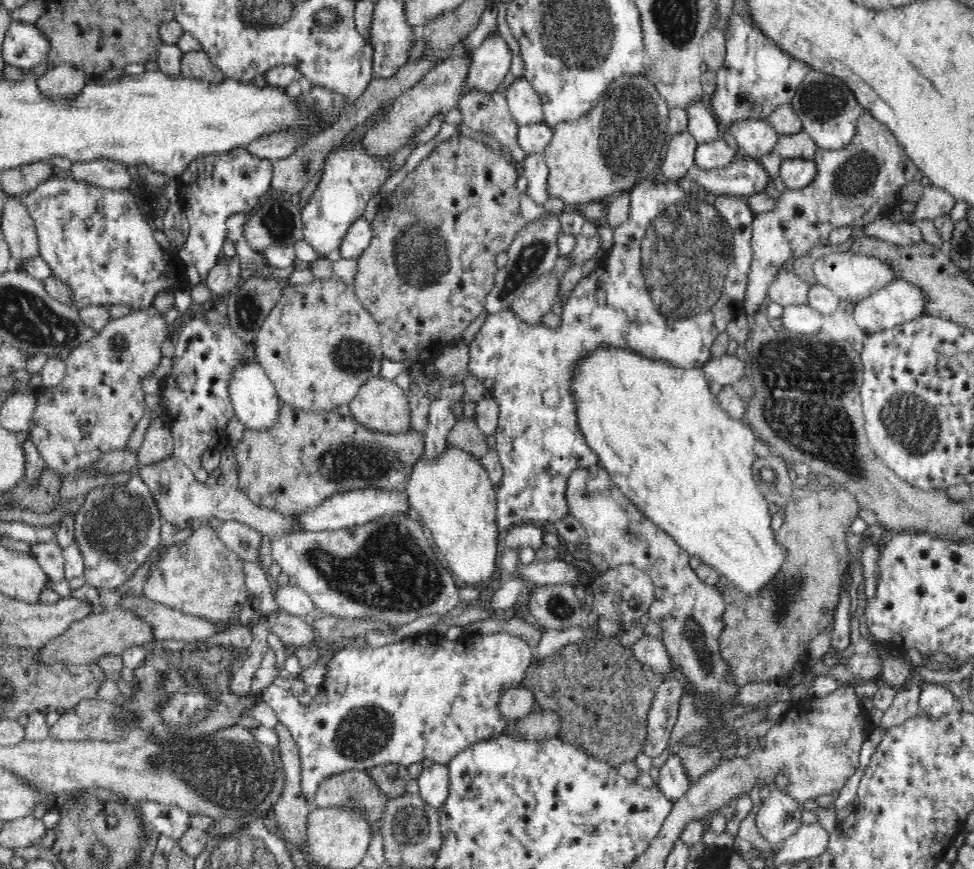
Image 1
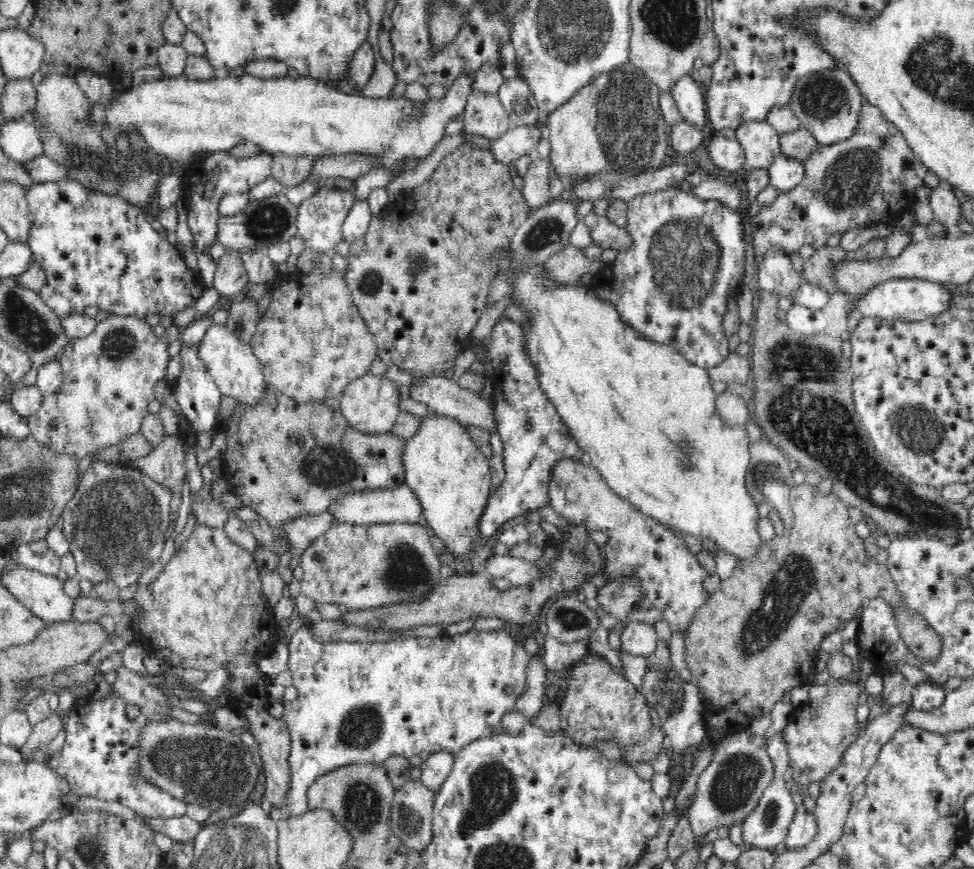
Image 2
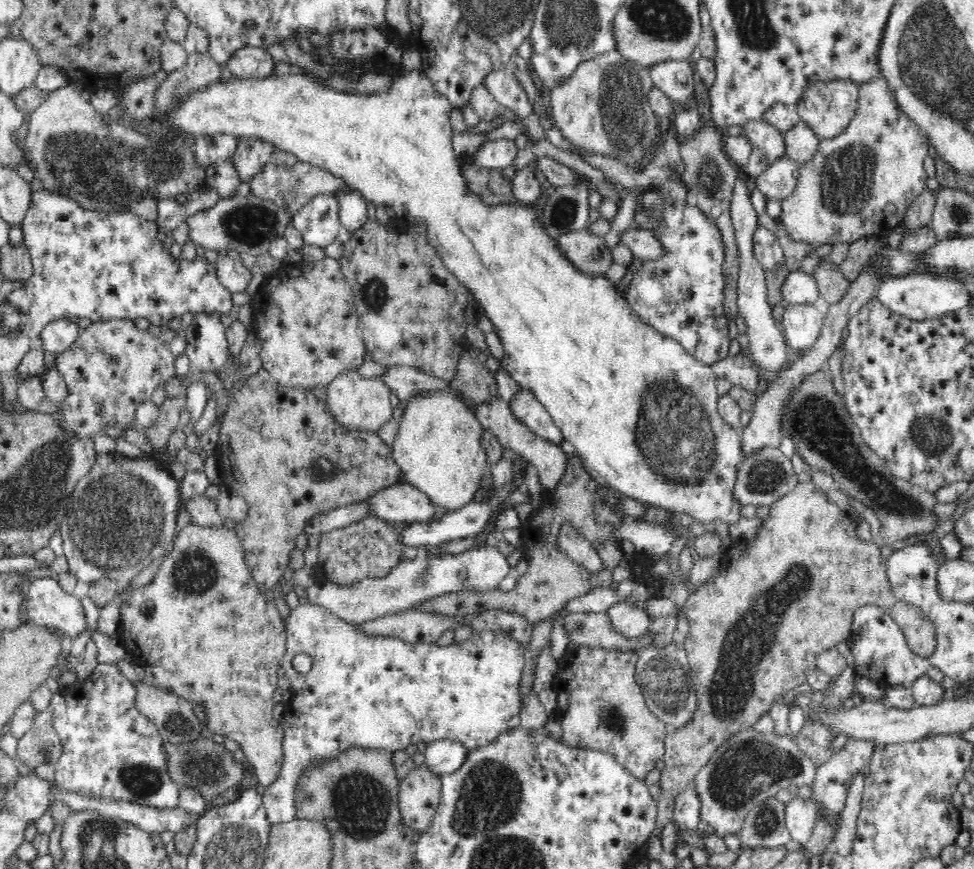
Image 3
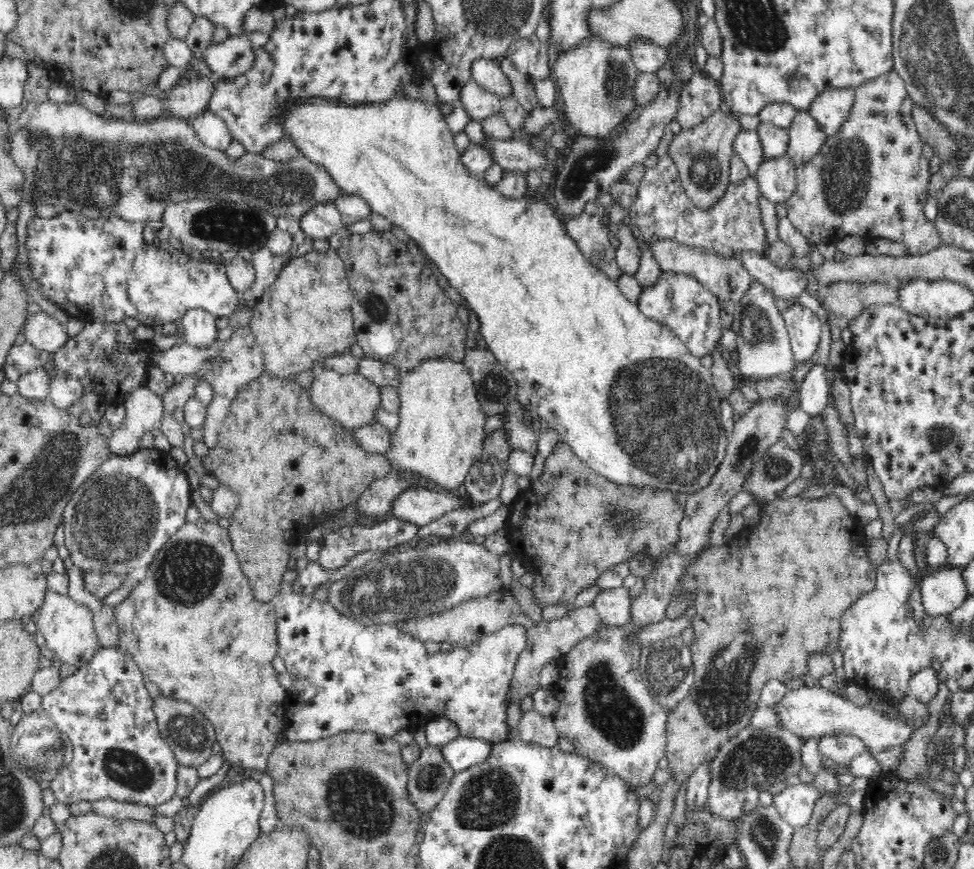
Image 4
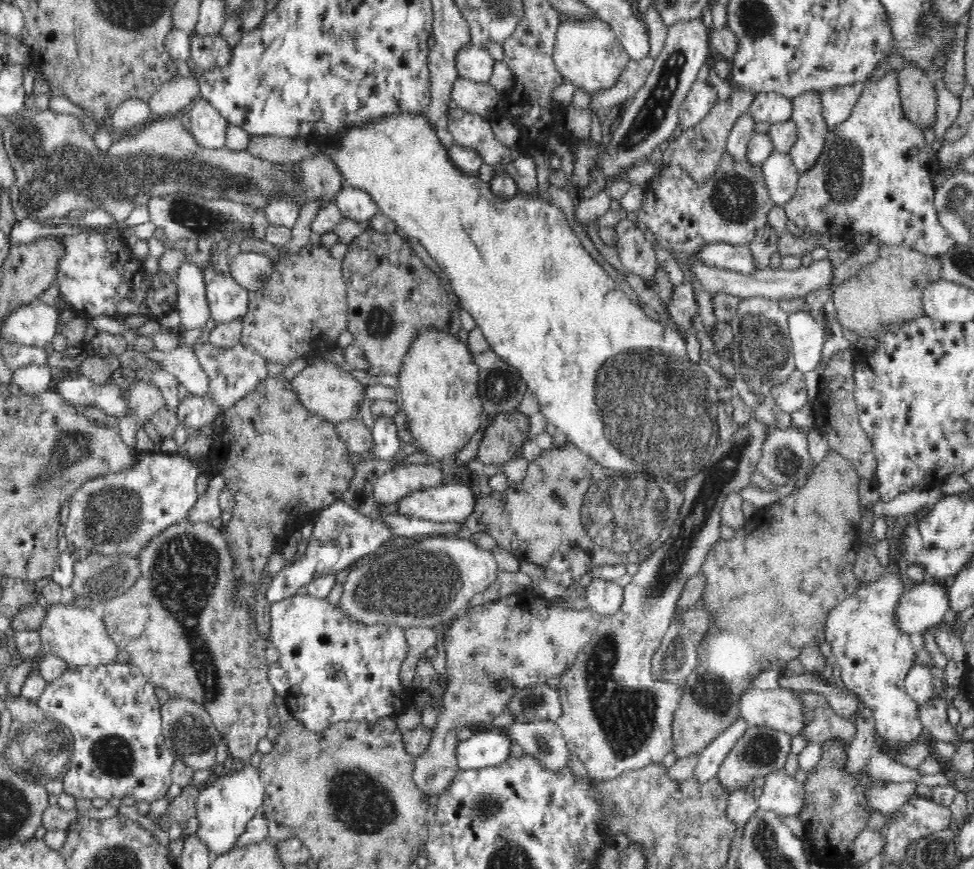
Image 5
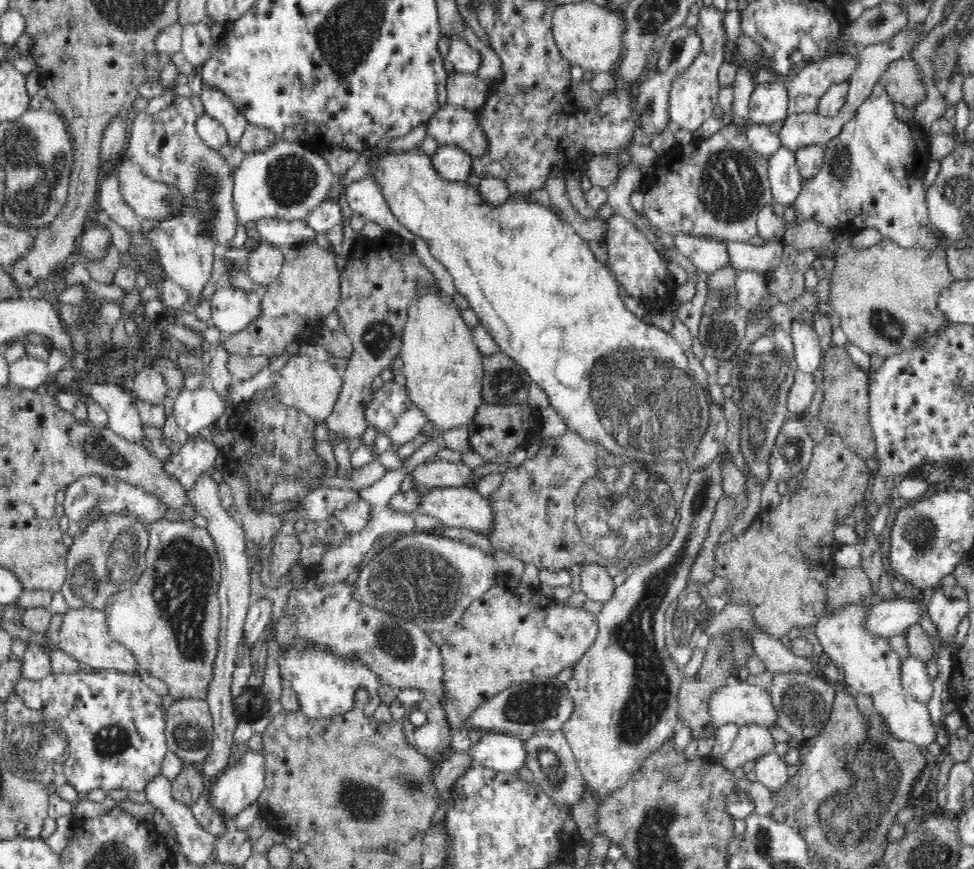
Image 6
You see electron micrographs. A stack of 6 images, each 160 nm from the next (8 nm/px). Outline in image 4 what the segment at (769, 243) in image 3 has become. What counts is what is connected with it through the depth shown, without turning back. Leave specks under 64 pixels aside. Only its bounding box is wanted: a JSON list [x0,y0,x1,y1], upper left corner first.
[628,155,766,257]

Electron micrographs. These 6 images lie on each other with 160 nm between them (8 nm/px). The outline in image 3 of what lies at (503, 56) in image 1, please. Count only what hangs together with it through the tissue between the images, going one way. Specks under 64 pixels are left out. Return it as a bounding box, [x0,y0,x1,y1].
[168,70,743,527]

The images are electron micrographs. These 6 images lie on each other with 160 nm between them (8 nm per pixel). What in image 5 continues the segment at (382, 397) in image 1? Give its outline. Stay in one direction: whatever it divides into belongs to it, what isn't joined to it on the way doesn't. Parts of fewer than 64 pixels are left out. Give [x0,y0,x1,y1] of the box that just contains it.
[287,358,366,423]

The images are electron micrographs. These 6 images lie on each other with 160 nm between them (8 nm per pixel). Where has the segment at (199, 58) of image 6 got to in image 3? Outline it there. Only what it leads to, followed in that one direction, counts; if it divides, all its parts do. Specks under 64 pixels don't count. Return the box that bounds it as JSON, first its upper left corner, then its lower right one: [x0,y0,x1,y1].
[224,46,274,79]

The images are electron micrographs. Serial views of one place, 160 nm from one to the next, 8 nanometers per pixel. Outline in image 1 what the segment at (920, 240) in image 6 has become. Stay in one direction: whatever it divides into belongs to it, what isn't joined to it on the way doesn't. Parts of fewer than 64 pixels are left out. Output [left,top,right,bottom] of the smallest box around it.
[743,111,923,315]

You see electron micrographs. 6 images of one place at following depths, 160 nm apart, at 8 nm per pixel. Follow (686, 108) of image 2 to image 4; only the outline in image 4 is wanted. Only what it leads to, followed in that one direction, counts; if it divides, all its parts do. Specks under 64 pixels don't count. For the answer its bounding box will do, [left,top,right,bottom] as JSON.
[627,35,670,73]

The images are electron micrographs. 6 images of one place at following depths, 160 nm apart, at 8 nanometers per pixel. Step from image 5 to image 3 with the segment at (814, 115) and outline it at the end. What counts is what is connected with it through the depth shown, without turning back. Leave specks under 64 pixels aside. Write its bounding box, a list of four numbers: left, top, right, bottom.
[784,121,820,164]

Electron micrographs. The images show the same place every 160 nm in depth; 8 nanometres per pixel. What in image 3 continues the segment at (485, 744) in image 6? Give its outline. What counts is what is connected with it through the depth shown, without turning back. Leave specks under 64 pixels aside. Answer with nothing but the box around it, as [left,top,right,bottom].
[425,740,471,776]

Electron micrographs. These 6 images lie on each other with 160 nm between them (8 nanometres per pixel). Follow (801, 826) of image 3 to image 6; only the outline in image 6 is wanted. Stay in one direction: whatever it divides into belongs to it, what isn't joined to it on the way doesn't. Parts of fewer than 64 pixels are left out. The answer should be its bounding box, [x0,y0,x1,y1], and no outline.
[754,749,787,792]

